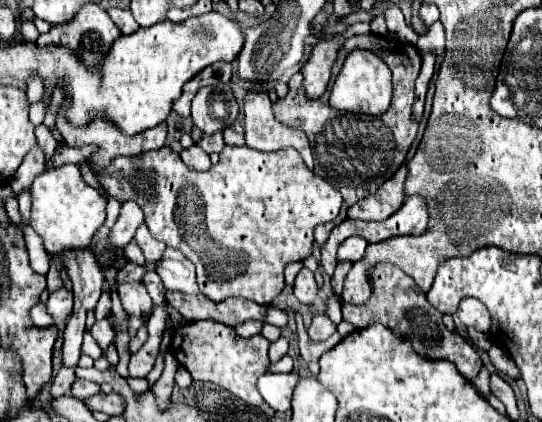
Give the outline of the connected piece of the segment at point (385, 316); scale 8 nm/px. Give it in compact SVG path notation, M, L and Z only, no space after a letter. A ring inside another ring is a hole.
M391 262L375 264L367 270L367 278L371 284L371 298L363 304L354 305L345 302L342 306L343 320L353 324L355 328L365 328L373 322L379 322L393 330L397 336L407 338L415 352L429 360L449 360L457 366L463 378L473 380L481 370L481 358L477 356L475 348L457 332L449 332L441 320L441 312L437 312L425 298L425 292L409 278L405 272L397 270Z

